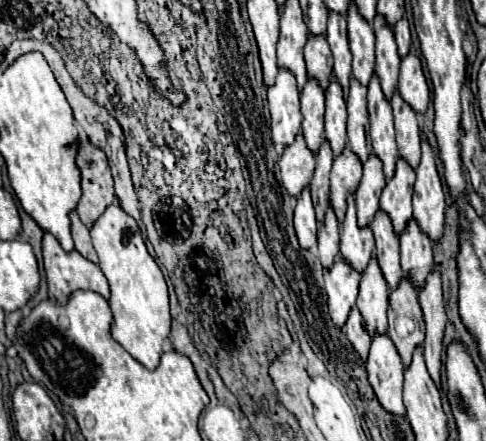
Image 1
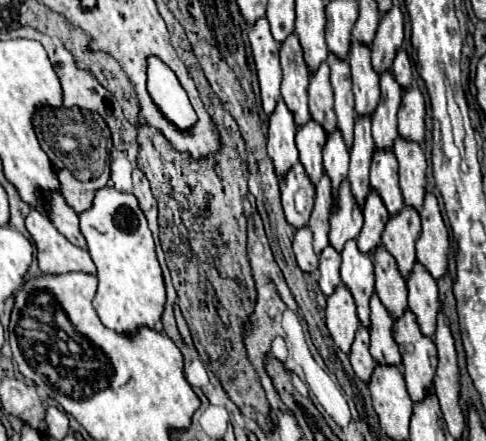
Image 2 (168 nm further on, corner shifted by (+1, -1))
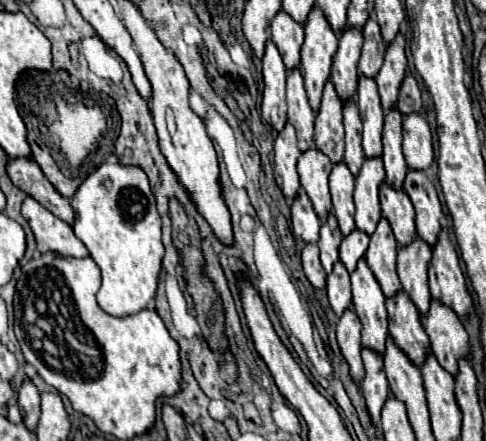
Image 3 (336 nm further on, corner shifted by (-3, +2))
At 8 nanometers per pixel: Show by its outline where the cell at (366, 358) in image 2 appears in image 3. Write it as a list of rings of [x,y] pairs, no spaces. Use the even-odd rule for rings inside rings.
[[[363,349],[363,363],[365,363],[365,379],[361,383],[361,393],[367,403],[367,411],[371,415],[373,425],[381,421],[381,409],[389,399],[389,385],[383,369],[383,359],[377,353],[369,353]]]

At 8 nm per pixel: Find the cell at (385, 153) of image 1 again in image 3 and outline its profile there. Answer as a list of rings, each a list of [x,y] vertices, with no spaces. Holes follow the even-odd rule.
[[[389,185],[381,187],[381,209],[389,221],[399,247],[407,247],[417,239],[415,209],[405,191],[395,191]]]

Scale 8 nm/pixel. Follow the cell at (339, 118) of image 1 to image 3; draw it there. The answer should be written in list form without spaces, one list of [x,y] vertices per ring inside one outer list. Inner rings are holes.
[[[345,163],[333,165],[333,171],[329,175],[329,187],[333,197],[333,213],[339,221],[339,229],[343,237],[347,237],[355,229],[355,205],[353,205],[353,175],[349,173]]]

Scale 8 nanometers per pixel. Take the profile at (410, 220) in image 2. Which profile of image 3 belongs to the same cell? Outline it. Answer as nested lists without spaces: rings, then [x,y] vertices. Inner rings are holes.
[[[417,239],[409,249],[399,249],[397,253],[397,273],[403,285],[403,291],[415,303],[421,315],[427,315],[431,305],[427,267],[431,261],[431,249],[425,241]]]

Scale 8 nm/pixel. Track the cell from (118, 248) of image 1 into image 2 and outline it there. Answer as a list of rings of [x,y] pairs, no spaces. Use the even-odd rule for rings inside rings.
[[[105,186],[97,192],[93,206],[79,214],[79,222],[97,266],[99,288],[93,306],[101,322],[123,336],[135,336],[139,328],[153,328],[165,310],[165,286],[153,236],[135,196]]]

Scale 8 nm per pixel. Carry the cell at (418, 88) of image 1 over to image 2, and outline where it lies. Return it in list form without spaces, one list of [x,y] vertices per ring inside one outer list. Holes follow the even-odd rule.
[[[409,86],[403,92],[399,106],[399,134],[407,140],[423,144],[425,136],[425,98],[417,86]]]

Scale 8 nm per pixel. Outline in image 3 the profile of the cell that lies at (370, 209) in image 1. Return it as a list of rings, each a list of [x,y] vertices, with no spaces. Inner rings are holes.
[[[385,219],[379,221],[365,261],[379,281],[385,297],[395,297],[401,291],[401,283],[397,277],[397,241],[393,241],[393,233],[389,233],[389,223]]]

